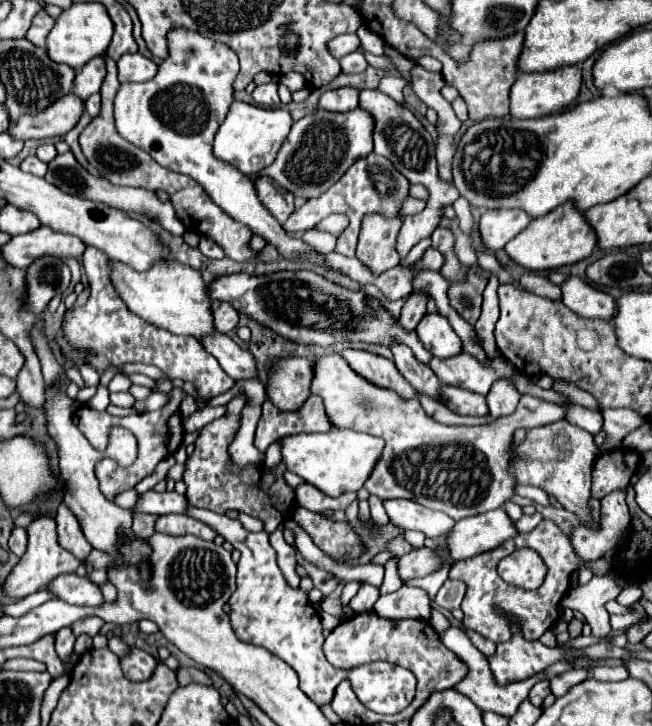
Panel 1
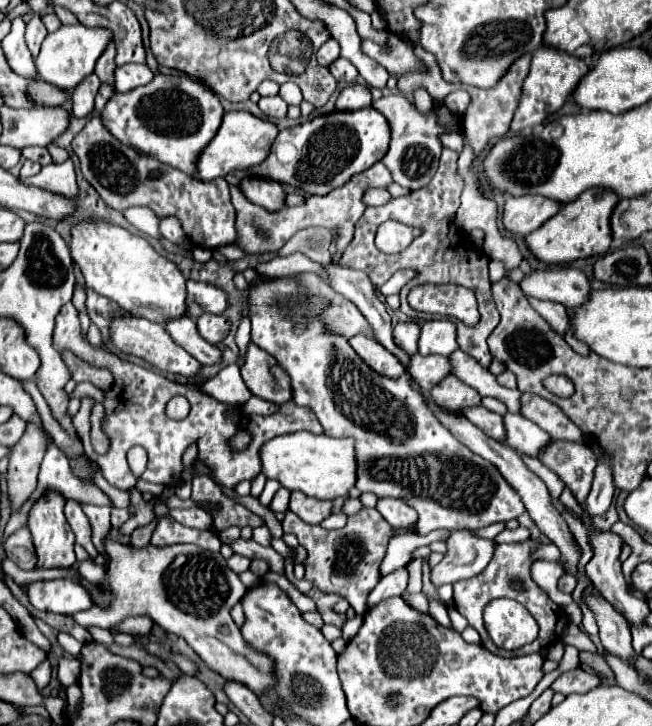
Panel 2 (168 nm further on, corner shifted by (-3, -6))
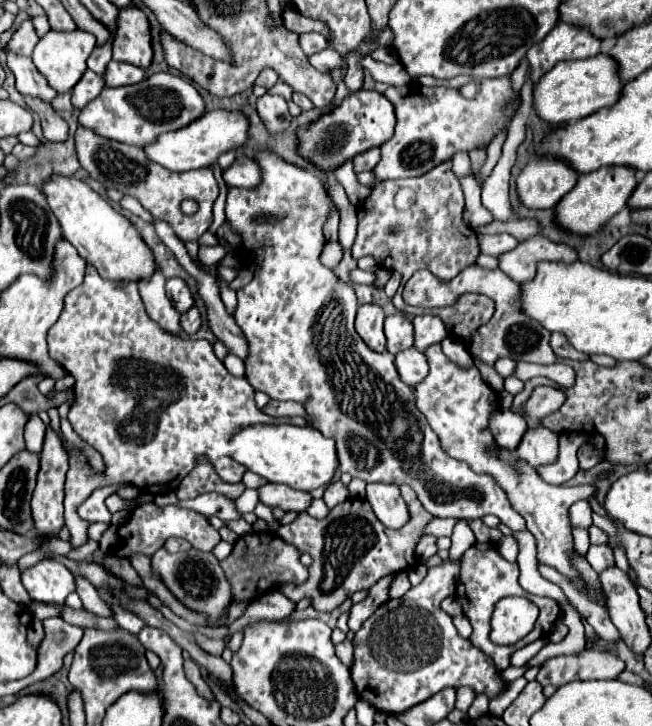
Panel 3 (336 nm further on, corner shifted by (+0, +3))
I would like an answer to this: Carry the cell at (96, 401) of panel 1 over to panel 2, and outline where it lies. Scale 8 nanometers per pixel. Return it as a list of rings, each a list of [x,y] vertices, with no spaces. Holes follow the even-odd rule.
[[[79,383],[73,395],[79,397],[79,399],[81,399],[81,397],[93,397],[97,403],[103,403],[103,401],[105,401],[105,391],[101,391],[101,389],[95,387],[93,383]]]

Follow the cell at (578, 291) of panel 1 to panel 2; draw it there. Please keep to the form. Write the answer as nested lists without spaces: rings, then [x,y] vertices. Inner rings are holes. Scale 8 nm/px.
[[[555,267],[535,271],[521,281],[521,291],[537,299],[547,299],[577,309],[591,297],[591,285],[583,271],[573,267]]]

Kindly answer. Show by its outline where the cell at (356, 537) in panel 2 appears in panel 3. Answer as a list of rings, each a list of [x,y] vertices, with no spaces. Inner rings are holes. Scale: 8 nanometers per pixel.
[[[404,486],[404,498],[410,508],[410,522],[400,530],[388,530],[372,512],[368,500],[348,498],[346,502],[334,506],[324,520],[316,520],[310,514],[302,512],[292,524],[282,526],[276,534],[296,546],[300,552],[308,552],[314,562],[310,566],[308,582],[300,586],[286,584],[278,588],[292,602],[300,602],[302,598],[310,598],[310,606],[318,612],[330,612],[330,608],[340,606],[346,598],[350,598],[358,590],[368,590],[372,584],[382,580],[388,574],[410,570],[418,564],[414,554],[416,544],[424,534],[424,526],[434,518],[424,510],[416,492],[410,486]]]

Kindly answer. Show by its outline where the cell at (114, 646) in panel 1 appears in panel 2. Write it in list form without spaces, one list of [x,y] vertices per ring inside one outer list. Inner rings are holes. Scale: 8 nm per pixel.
[[[91,627],[88,629],[91,633],[93,640],[103,644],[108,647],[113,643],[114,637],[111,635],[110,631],[107,629],[102,629],[99,627]]]

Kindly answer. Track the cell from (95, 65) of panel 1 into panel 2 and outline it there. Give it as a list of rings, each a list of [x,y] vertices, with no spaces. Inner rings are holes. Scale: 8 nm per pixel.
[[[95,73],[87,75],[71,93],[71,103],[73,103],[73,115],[75,117],[87,117],[93,113],[93,99],[95,93],[99,91],[99,77]]]

